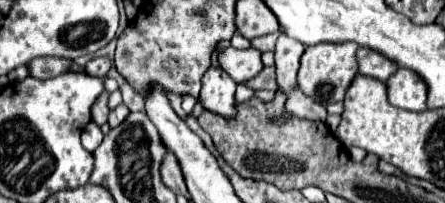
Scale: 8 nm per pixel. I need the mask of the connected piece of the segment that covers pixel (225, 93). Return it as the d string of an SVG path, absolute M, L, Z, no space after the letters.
M210 67L210 71L202 79L202 91L200 91L202 107L214 115L234 119L236 86L237 84L221 67Z

